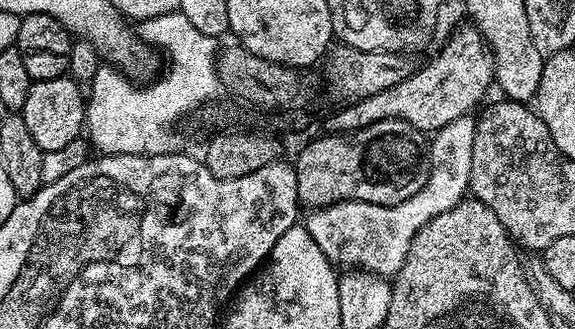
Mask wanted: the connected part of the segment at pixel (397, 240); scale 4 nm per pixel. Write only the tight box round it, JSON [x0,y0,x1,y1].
[302,116,476,276]

